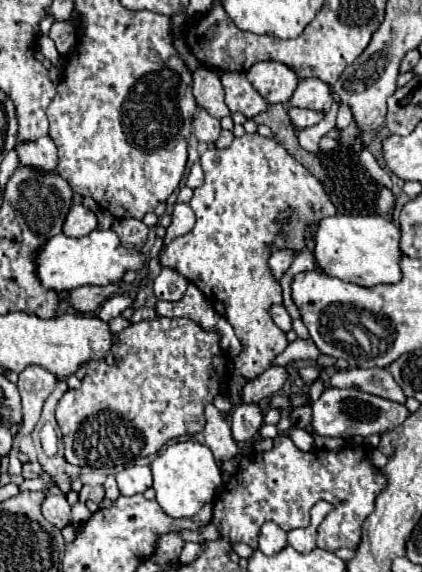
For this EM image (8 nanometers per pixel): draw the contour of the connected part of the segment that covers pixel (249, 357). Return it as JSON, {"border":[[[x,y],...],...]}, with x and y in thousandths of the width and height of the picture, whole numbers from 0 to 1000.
{"border":[[[604,231],[604,234],[576,234],[571,241],[557,241],[552,252],[547,252],[543,259],[533,259],[533,262],[509,262],[509,259],[505,259],[505,262],[481,266],[481,269],[476,269],[476,294],[481,294],[481,301],[486,301],[486,322],[481,322],[476,329],[462,329],[457,346],[453,346],[453,353],[448,353],[448,360],[457,364],[457,371],[462,371],[462,378],[467,378],[467,392],[462,392],[462,399],[457,399],[448,409],[424,413],[424,416],[415,416],[410,423],[391,427],[386,437],[382,437],[382,444],[377,444],[377,458],[382,458],[386,469],[410,469],[410,472],[419,472],[429,483],[438,483],[448,493],[457,493],[457,497],[486,514],[486,521],[491,521],[495,531],[509,538],[509,545],[524,549],[524,552],[552,570],[562,591],[581,601],[581,615],[571,615],[571,622],[562,622],[562,626],[552,629],[552,650],[557,650],[557,654],[571,654],[571,657],[581,657],[581,661],[604,661],[604,657],[623,654],[628,647],[637,647],[637,643],[642,643],[642,633],[671,615],[671,577],[661,577],[661,573],[652,570],[652,563],[647,563],[647,556],[642,556],[642,549],[637,549],[637,542],[642,542],[647,531],[671,531],[671,514],[666,514],[666,497],[661,497],[661,490],[647,483],[647,476],[642,476],[642,469],[637,469],[637,451],[642,451],[642,444],[652,444],[652,441],[661,441],[661,437],[690,437],[699,448],[704,448],[718,434],[732,434],[732,437],[742,441],[746,406],[751,406],[751,399],[756,399],[756,385],[765,385],[765,381],[775,381],[775,378],[799,378],[799,364],[794,364],[794,357],[784,353],[780,339],[770,336],[765,322],[761,322],[713,283],[704,283],[652,241],[628,241],[628,238],[609,234],[609,231]]]}

